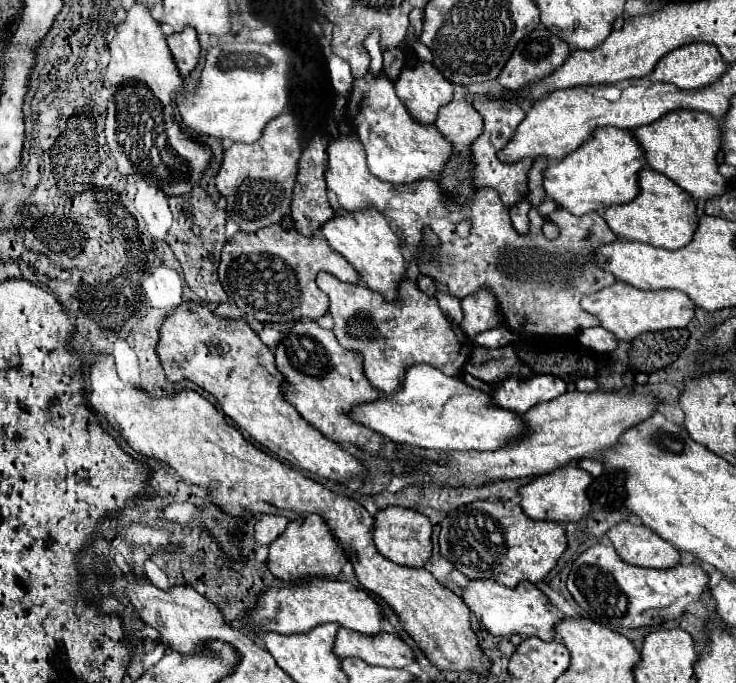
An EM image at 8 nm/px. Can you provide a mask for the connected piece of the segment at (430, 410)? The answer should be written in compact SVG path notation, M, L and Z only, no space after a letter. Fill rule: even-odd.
M418 363L406 367L402 387L396 393L380 393L376 401L356 405L350 409L348 417L398 445L434 451L488 451L504 447L504 443L524 433L520 415L488 409L484 401L488 401L488 393L472 389L460 377L448 377L432 365Z

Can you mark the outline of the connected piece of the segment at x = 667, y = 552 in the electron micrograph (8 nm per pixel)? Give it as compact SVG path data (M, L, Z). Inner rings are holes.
M620 521L608 531L616 553L622 561L638 567L670 569L680 563L680 553L646 525L632 525Z

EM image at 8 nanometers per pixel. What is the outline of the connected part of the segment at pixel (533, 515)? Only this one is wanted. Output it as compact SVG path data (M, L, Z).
M564 465L548 475L536 477L534 481L522 485L518 489L518 493L522 497L520 507L534 521L540 521L540 519L562 521L562 523L578 521L580 517L584 517L590 511L590 501L586 497L586 487L590 485L590 481L592 481L592 477L584 469L574 467L574 465Z

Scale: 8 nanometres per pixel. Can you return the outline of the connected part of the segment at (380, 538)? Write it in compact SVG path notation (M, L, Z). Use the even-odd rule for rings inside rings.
M389 506L376 513L376 529L374 529L374 545L376 549L388 557L390 561L406 567L422 567L432 553L432 525L426 515L414 509Z

